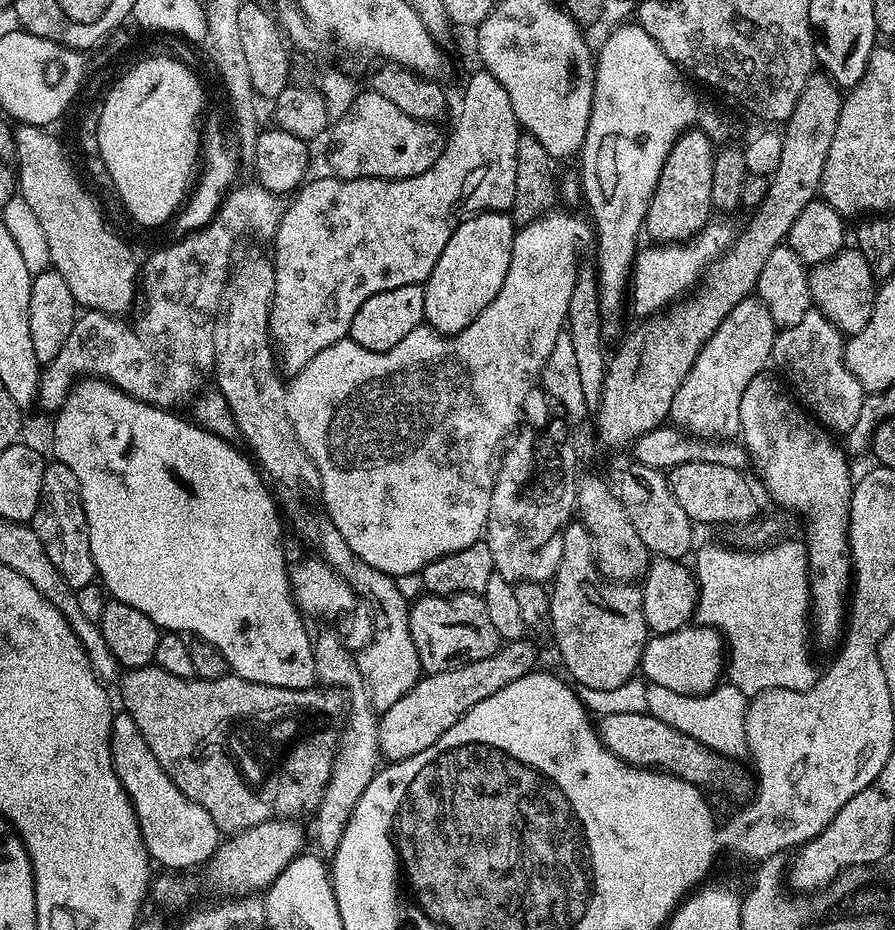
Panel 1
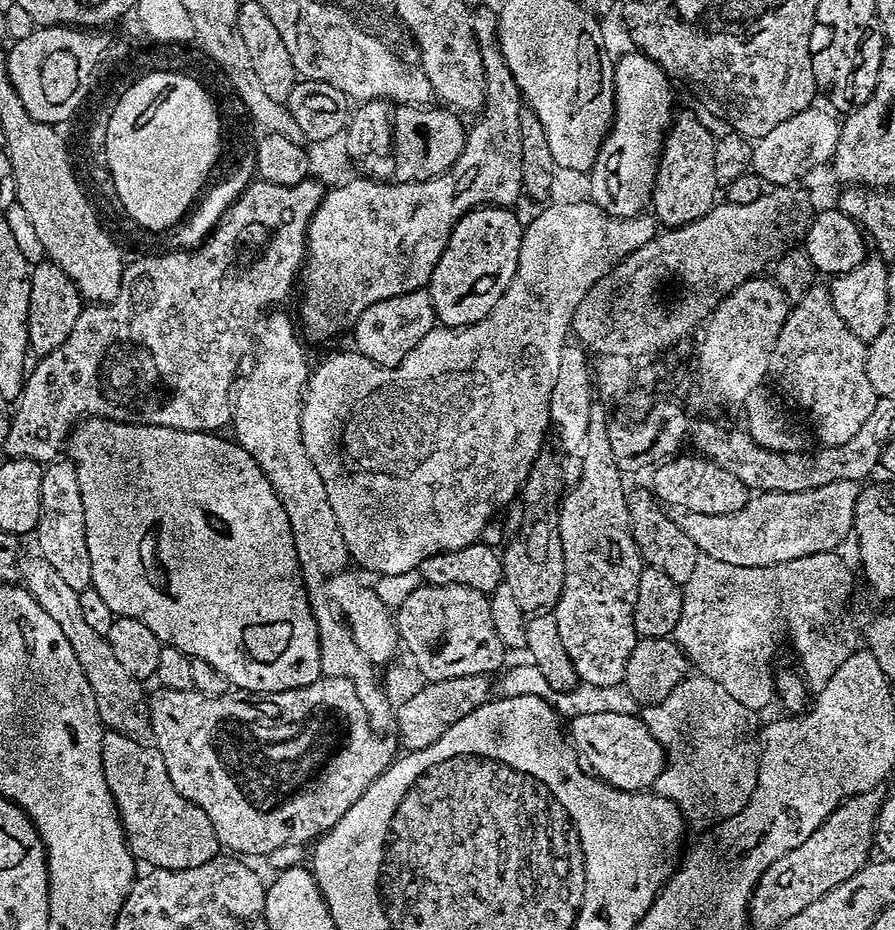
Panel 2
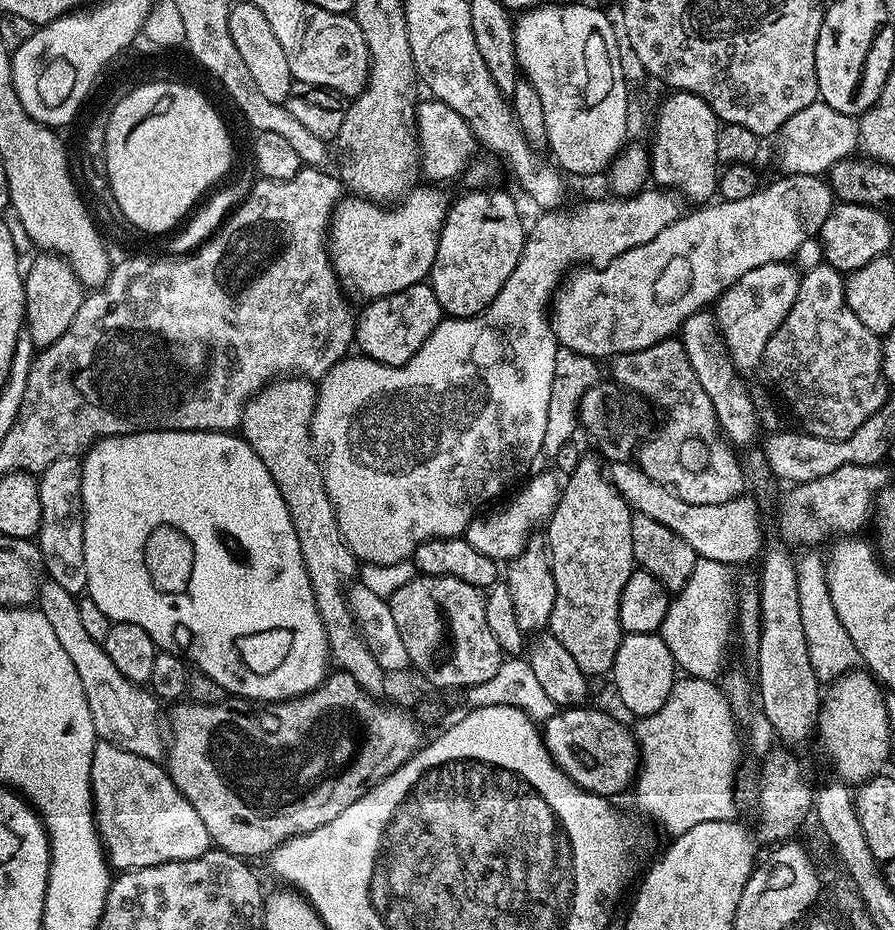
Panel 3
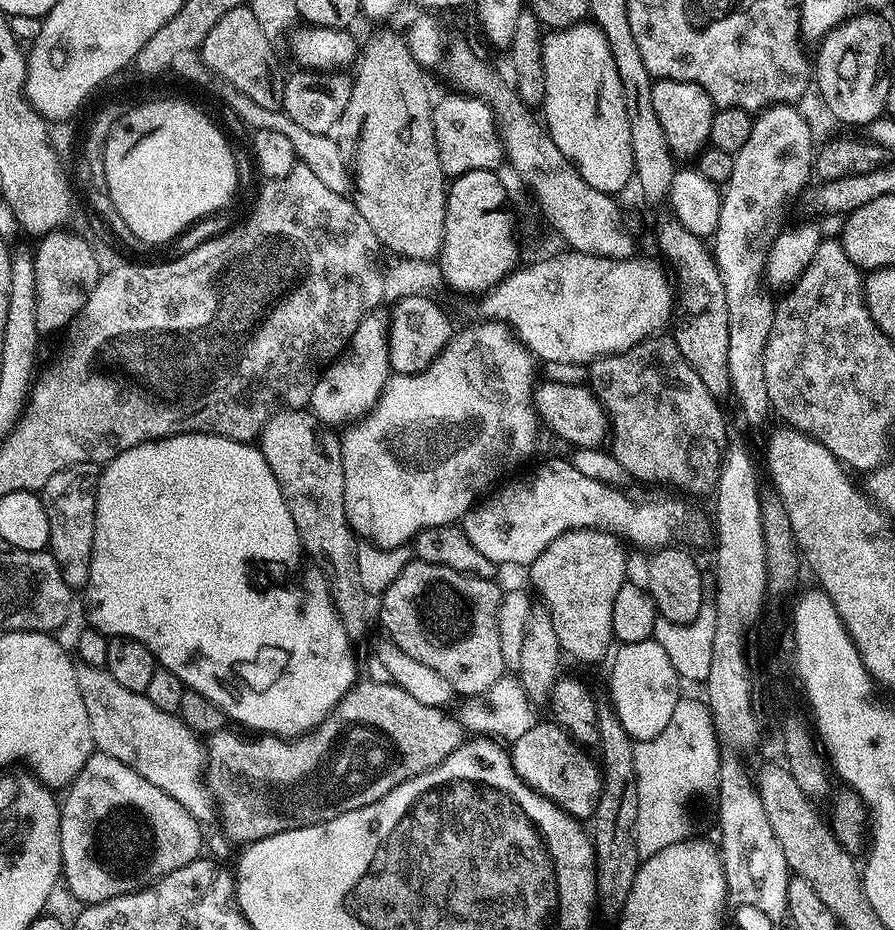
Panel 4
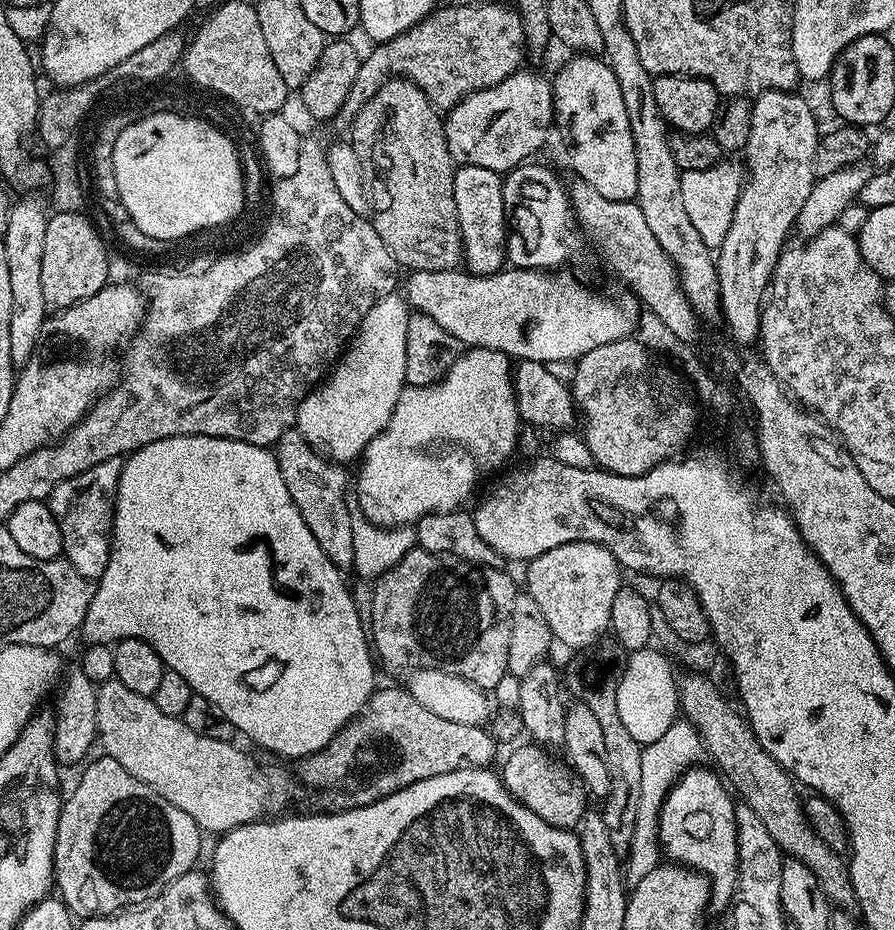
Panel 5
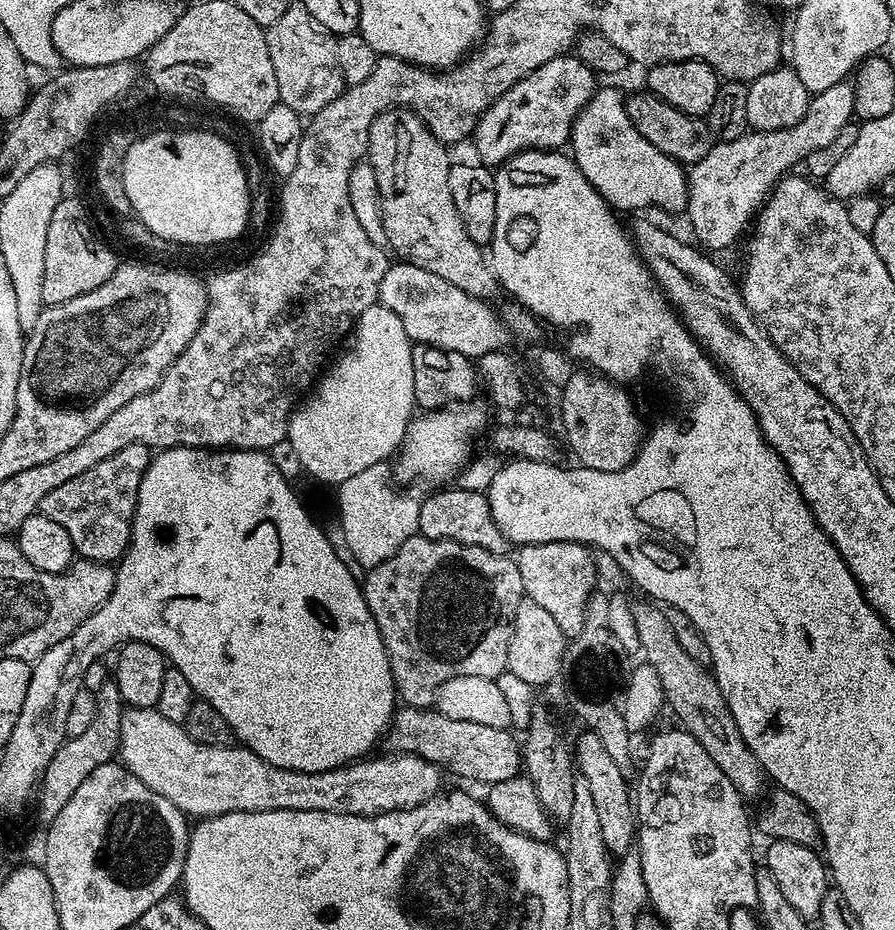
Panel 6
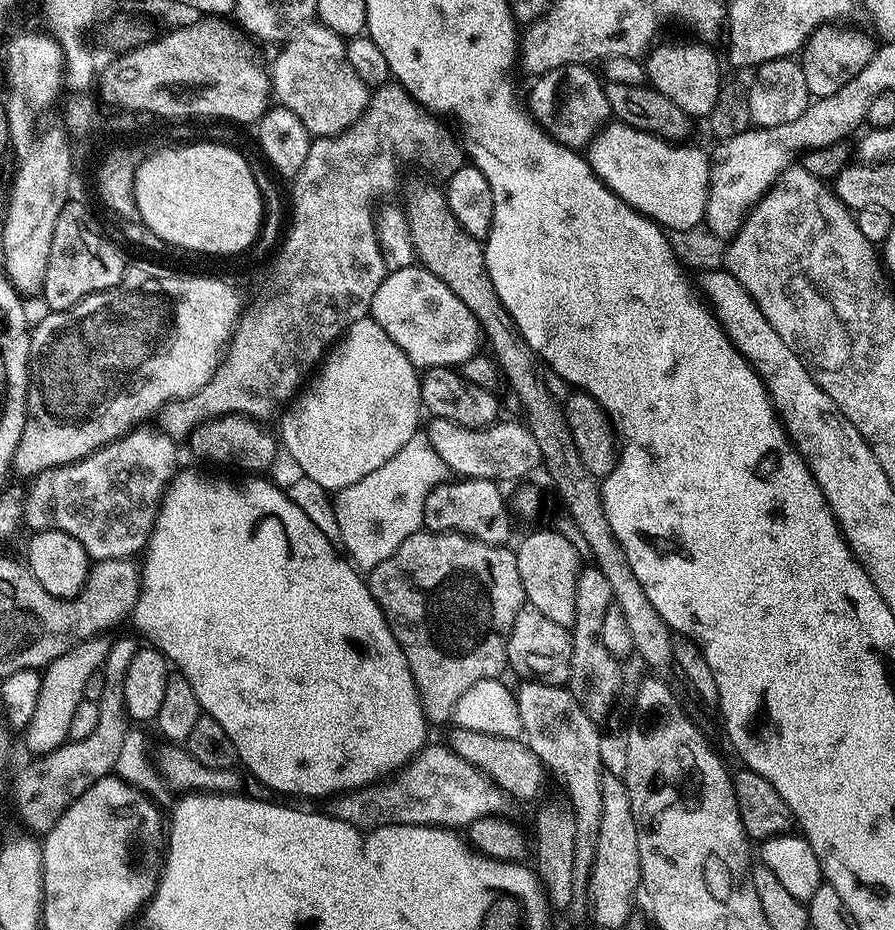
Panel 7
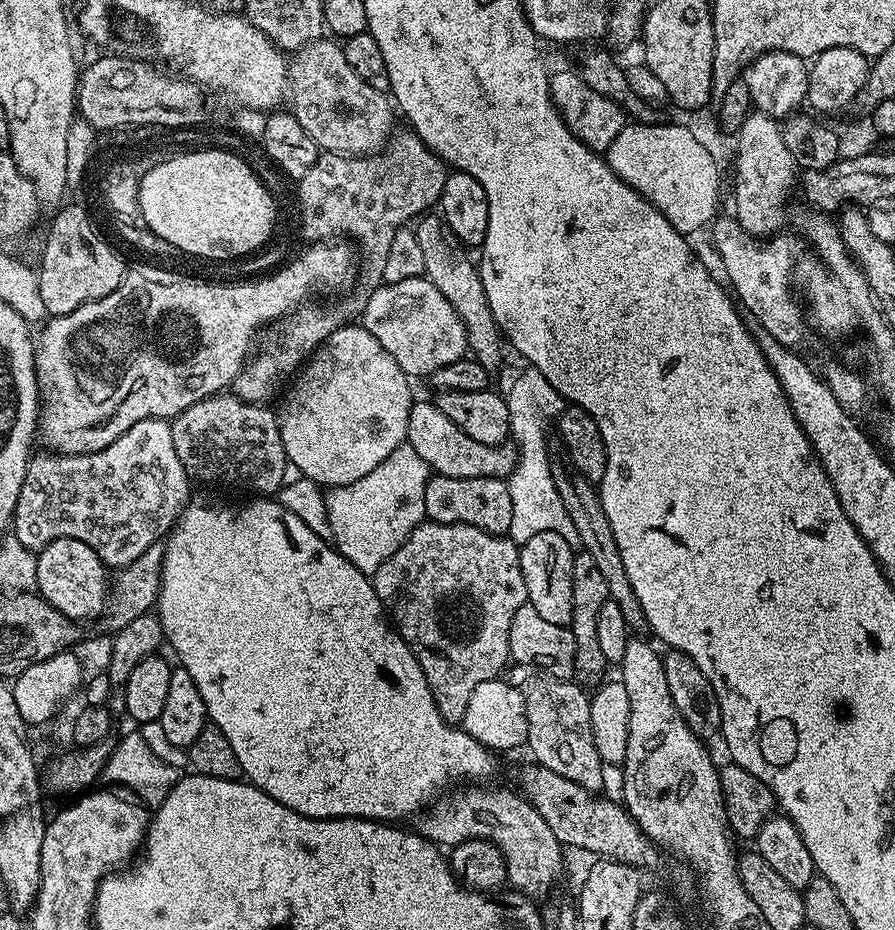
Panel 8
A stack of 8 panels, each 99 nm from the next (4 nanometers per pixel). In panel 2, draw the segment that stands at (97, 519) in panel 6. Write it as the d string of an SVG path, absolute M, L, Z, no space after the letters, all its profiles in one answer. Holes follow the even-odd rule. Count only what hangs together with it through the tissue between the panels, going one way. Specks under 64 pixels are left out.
M57 458L44 468L40 517L36 523L34 539L39 555L75 592L92 587L90 550L86 546L86 514L82 510L82 490L78 490L78 474L71 459Z

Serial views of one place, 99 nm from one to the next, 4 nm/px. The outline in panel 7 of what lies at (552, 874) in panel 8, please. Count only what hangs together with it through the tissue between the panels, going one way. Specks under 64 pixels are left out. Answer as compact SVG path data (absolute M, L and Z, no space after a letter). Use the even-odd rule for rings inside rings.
M425 747L391 778L371 782L343 793L342 819L355 828L371 830L388 824L427 824L429 826L471 826L483 816L499 813L506 801L487 776L470 766L449 747Z

